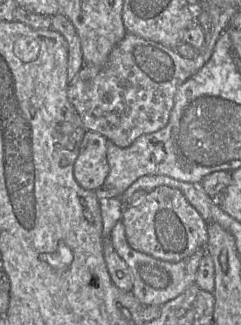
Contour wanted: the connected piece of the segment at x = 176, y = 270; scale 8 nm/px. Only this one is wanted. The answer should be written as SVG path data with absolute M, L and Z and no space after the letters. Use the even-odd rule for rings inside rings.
M121 220L113 227L110 240L116 253L131 270L133 275L133 288L131 292L144 306L162 306L167 301L183 293L190 285L195 284L199 262L206 253L205 246L205 248L199 248L191 256L176 263L156 259L150 255L134 250L128 244L124 225Z

